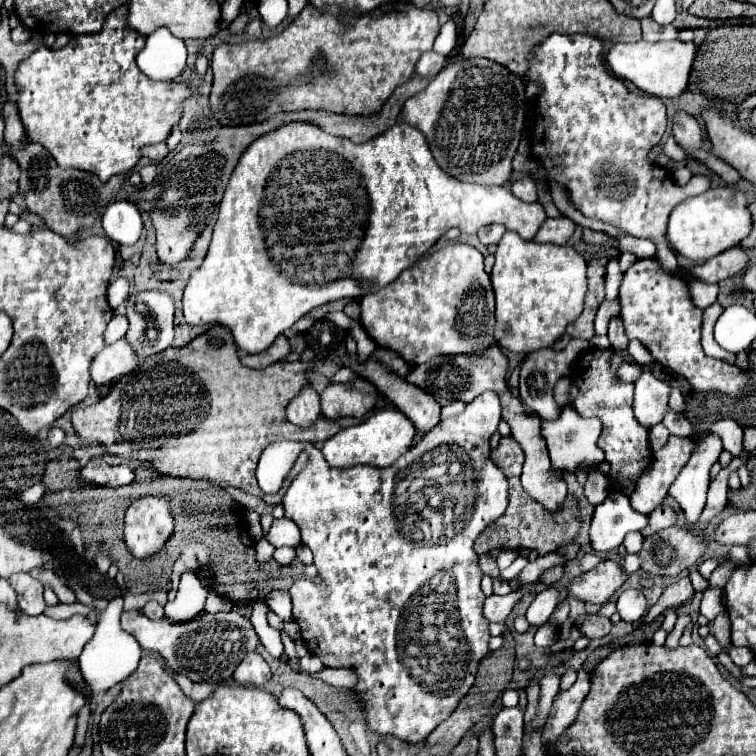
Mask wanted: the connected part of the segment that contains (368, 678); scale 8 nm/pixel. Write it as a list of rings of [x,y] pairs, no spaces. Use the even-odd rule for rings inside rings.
[[[486,391],[480,397],[476,397],[472,403],[468,403],[460,415],[442,419],[414,447],[410,447],[410,451],[406,451],[394,465],[390,465],[386,469],[376,469],[376,467],[368,467],[368,465],[364,465],[364,467],[328,467],[322,451],[316,447],[316,449],[308,451],[308,455],[310,455],[308,465],[302,469],[302,473],[290,483],[288,491],[284,493],[282,505],[284,505],[286,517],[298,525],[298,529],[302,533],[302,543],[306,547],[310,547],[310,551],[314,553],[314,565],[318,567],[316,579],[310,579],[310,581],[300,579],[290,587],[294,619],[298,621],[298,625],[302,629],[302,639],[304,639],[308,651],[312,655],[318,655],[326,667],[348,667],[348,669],[356,671],[358,683],[356,683],[356,687],[352,687],[352,691],[356,695],[356,701],[360,701],[364,705],[368,729],[380,737],[392,735],[406,743],[422,743],[442,721],[448,719],[448,715],[452,715],[452,711],[458,707],[460,699],[474,685],[474,677],[476,677],[480,659],[484,659],[484,655],[492,653],[488,647],[488,641],[490,641],[488,625],[490,623],[482,615],[486,595],[480,589],[480,581],[482,581],[484,573],[478,565],[478,555],[474,553],[472,545],[474,545],[476,537],[492,521],[496,521],[508,507],[506,475],[490,459],[490,437],[498,429],[500,419],[502,419],[500,399],[496,393]],[[444,443],[456,443],[458,447],[464,447],[464,451],[468,451],[468,457],[472,463],[472,471],[464,471],[464,481],[456,481],[456,489],[444,487]],[[452,497],[464,497],[464,507],[460,507]]]

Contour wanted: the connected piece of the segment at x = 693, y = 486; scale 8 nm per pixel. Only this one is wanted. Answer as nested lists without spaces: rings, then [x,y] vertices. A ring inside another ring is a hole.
[[[706,435],[696,443],[696,451],[692,459],[686,463],[684,471],[676,477],[674,485],[670,487],[670,495],[680,503],[686,523],[696,523],[704,505],[706,505],[706,491],[710,479],[710,467],[718,461],[722,451],[722,439],[718,435]]]

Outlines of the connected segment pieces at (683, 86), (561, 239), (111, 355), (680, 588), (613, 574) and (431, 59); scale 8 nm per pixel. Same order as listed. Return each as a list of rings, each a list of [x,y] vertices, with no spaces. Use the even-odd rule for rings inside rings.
[[[638,41],[638,43],[614,43],[606,55],[610,69],[620,77],[630,81],[640,91],[654,97],[680,97],[688,89],[688,75],[692,71],[692,59],[696,59],[696,43],[694,41]]]
[[[558,217],[558,219],[546,219],[540,231],[536,233],[536,243],[554,243],[554,245],[566,245],[570,237],[574,235],[576,223],[570,221],[568,217]]]
[[[120,339],[112,345],[106,345],[96,359],[92,359],[90,365],[90,377],[96,385],[118,381],[122,375],[134,371],[138,367],[138,357],[134,349],[126,343],[126,339]]]
[[[682,577],[678,583],[668,585],[668,587],[664,589],[662,597],[658,599],[658,603],[656,603],[656,605],[650,609],[650,613],[646,615],[646,623],[654,621],[654,619],[656,619],[658,615],[662,615],[664,609],[668,609],[668,607],[680,607],[680,605],[684,605],[692,595],[694,595],[694,589],[692,589],[692,583],[690,583],[688,577]]]
[[[602,561],[596,569],[570,581],[566,587],[566,593],[586,603],[606,603],[622,587],[626,579],[628,575],[620,567],[620,563]]]
[[[428,51],[420,57],[418,65],[416,65],[416,75],[420,77],[428,77],[428,75],[436,75],[442,71],[442,67],[446,65],[446,57],[436,53],[436,51]]]

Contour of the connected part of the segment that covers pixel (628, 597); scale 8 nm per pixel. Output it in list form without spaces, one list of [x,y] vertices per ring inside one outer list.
[[[626,589],[618,597],[618,613],[622,621],[638,623],[648,613],[648,603],[646,603],[644,593],[640,589]]]

